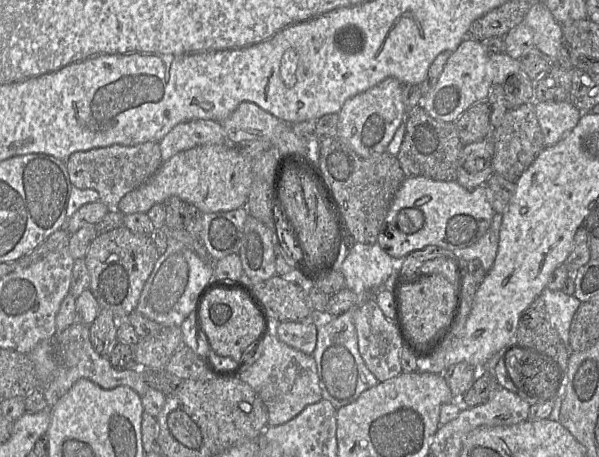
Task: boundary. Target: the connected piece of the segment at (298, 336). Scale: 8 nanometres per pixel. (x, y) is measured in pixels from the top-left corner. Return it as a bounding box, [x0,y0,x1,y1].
[276,320,317,355]

